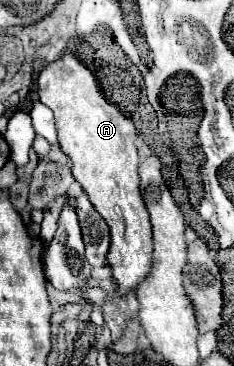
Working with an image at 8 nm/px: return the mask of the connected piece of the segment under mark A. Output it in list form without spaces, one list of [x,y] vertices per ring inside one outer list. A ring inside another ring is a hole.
[[[65,54],[47,64],[39,78],[39,100],[55,114],[59,146],[73,162],[73,176],[87,192],[95,210],[111,228],[111,246],[107,262],[113,270],[117,294],[125,296],[151,272],[153,230],[145,202],[139,190],[139,156],[135,148],[135,126],[99,92],[97,80],[75,56]]]

